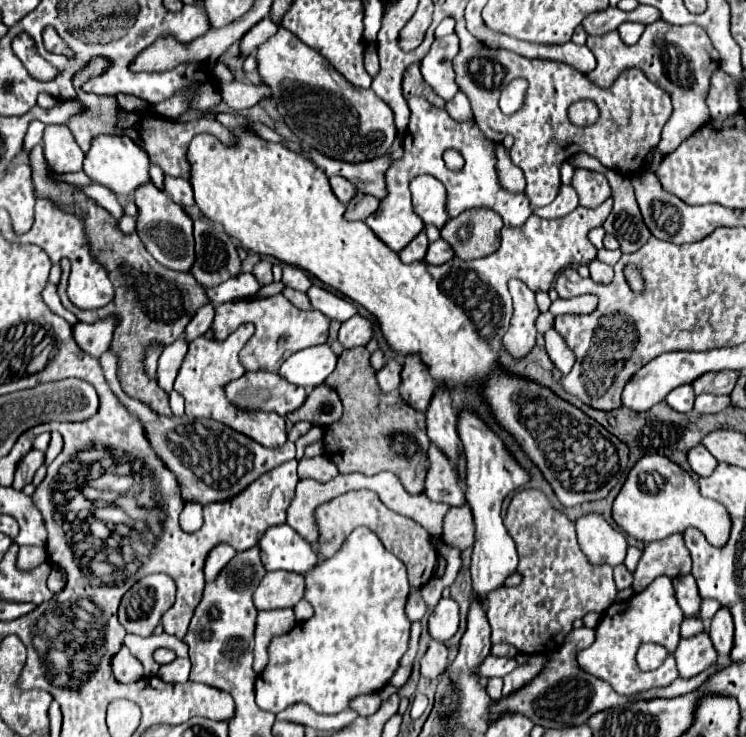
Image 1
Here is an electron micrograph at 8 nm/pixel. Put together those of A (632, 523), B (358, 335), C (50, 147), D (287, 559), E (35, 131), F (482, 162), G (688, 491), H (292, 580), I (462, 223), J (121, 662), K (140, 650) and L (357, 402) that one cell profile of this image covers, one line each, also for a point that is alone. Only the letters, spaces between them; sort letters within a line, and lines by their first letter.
A G
B
C
D
E
F
H
I
J
K
L

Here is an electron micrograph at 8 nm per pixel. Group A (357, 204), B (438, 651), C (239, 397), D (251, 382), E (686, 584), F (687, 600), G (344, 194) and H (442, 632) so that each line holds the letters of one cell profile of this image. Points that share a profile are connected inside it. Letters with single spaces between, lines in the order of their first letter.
A
B
C D
E F
G
H

